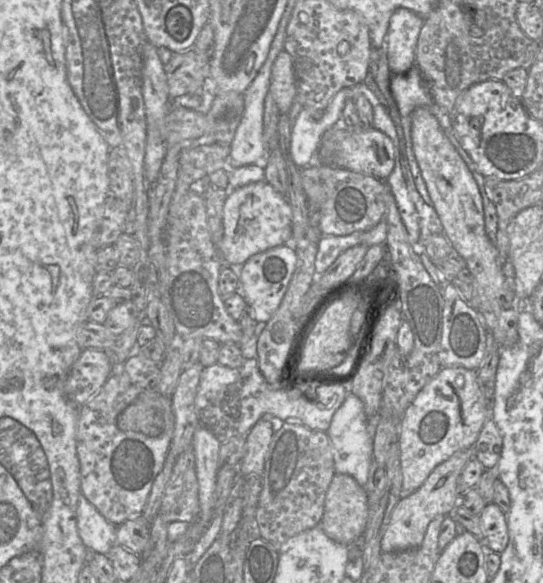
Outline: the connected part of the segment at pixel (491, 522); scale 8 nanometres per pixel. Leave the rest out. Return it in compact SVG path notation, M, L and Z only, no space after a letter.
M490 502L481 511L480 519L485 549L501 554L509 541L506 514L497 504Z

